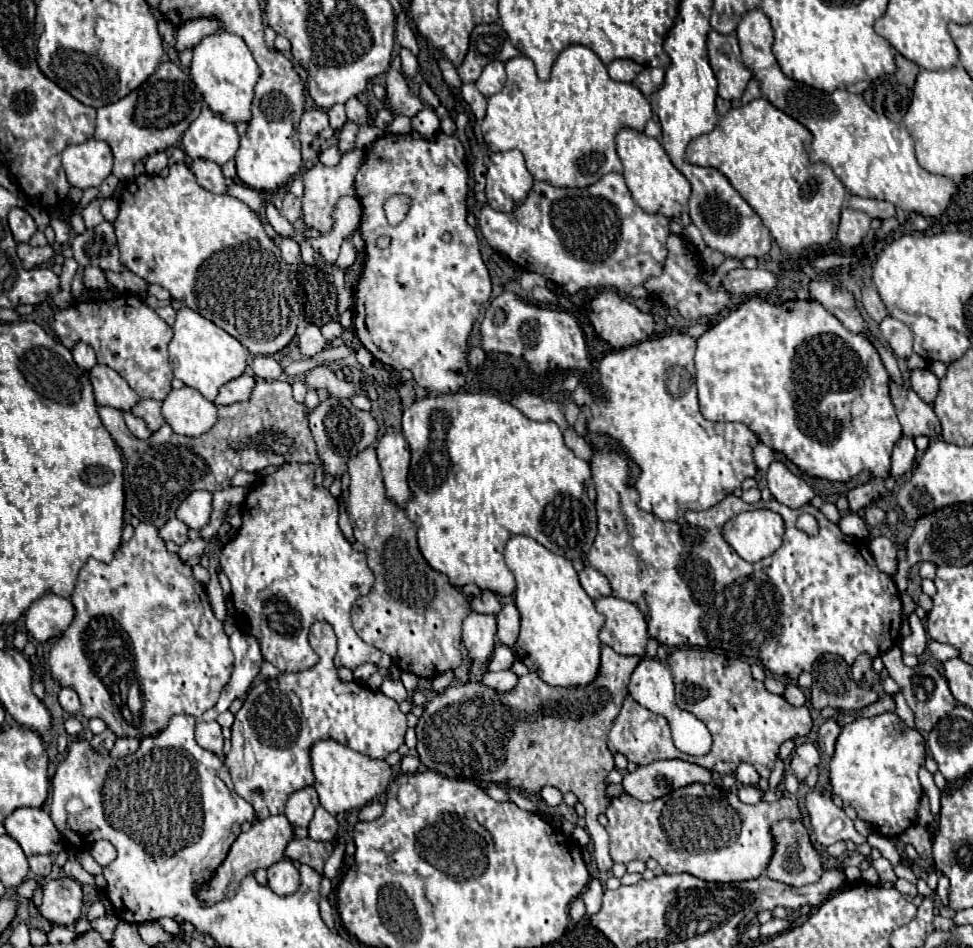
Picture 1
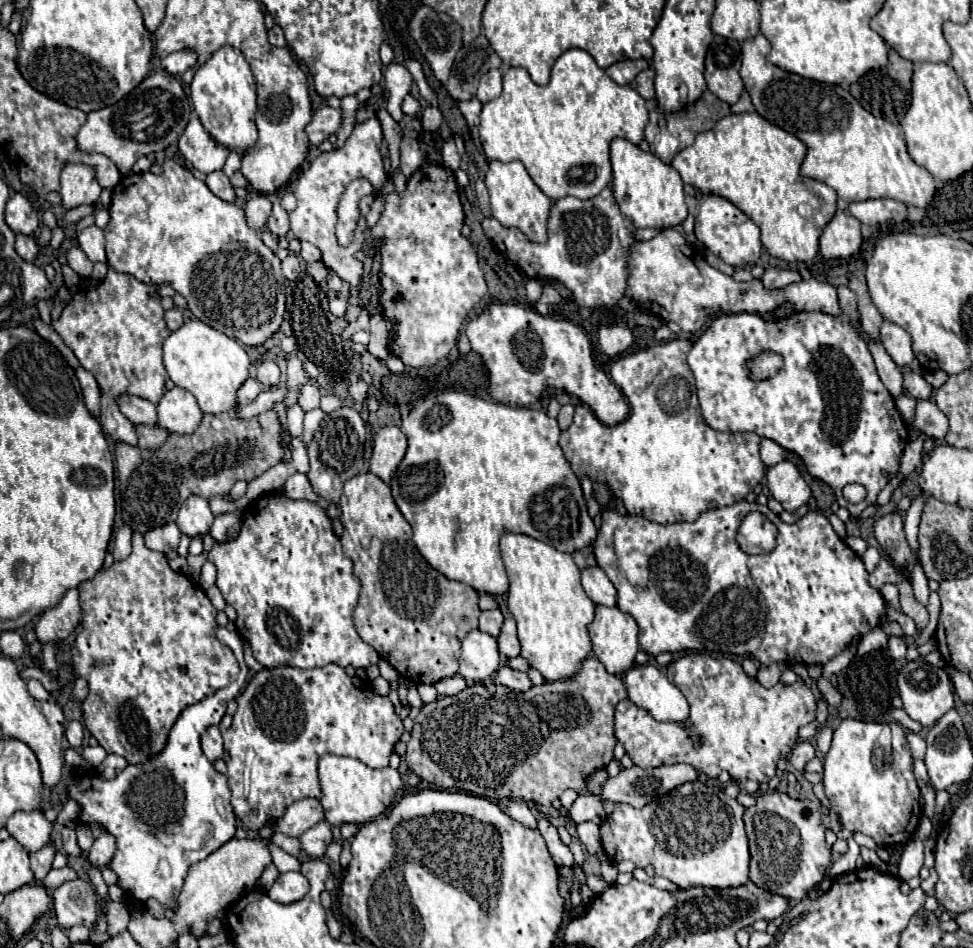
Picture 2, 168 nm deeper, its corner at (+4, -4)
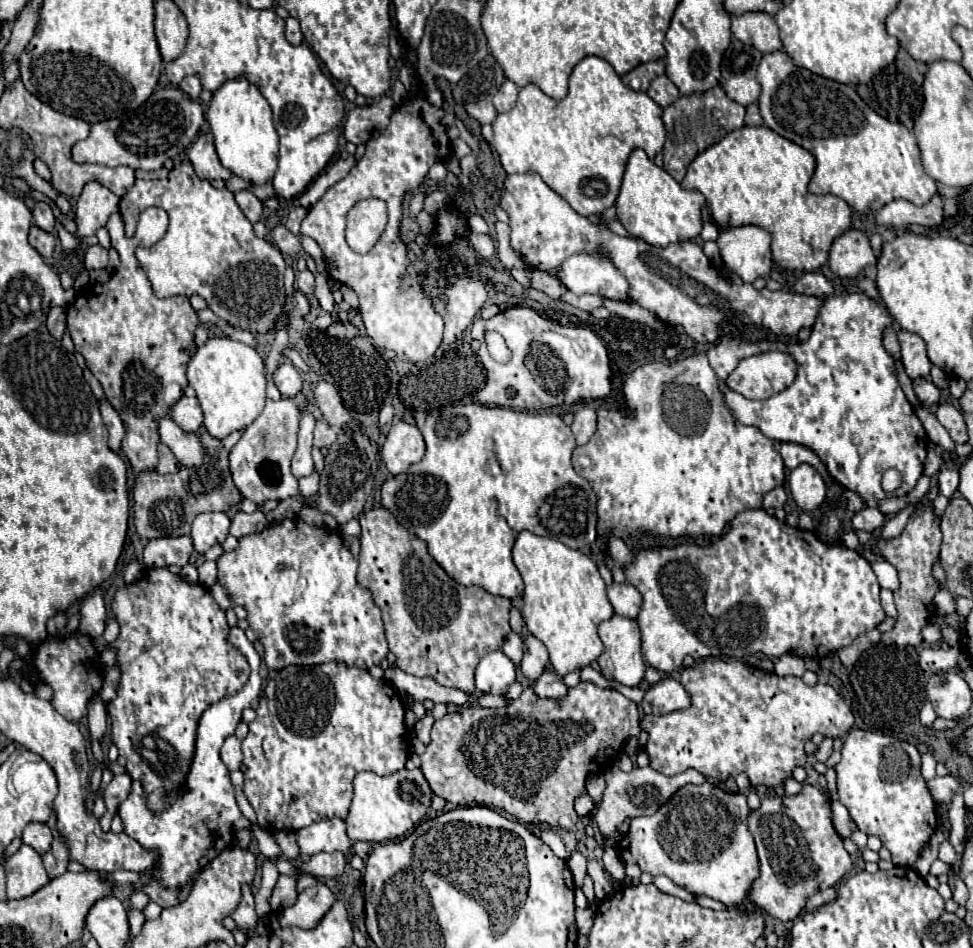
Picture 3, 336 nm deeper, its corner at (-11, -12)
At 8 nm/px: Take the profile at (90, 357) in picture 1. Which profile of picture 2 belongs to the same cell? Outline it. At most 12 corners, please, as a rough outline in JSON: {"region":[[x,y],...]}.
{"region":[[82,366],[76,368],[84,402],[94,416],[100,412],[100,388]]}

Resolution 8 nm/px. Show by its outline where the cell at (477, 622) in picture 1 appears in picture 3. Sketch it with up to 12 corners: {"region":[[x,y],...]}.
{"region":[[489,652],[475,672],[477,692],[503,696],[515,682],[515,664]]}

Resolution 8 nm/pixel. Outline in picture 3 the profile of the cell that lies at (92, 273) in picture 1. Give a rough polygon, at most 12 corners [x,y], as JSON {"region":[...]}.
{"region":[[101,244],[85,252],[87,270],[107,268],[107,250]]}

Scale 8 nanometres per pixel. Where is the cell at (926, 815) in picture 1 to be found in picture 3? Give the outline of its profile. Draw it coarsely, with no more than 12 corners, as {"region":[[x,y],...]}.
{"region":[[948,840],[939,848],[938,858],[954,864],[956,852]]}

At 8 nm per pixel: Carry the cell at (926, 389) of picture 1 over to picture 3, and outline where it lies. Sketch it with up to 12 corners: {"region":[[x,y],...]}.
{"region":[[925,378],[913,380],[913,390],[921,404],[939,402],[939,388]]}

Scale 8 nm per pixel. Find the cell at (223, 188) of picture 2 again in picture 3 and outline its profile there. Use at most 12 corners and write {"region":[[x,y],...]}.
{"region":[[243,190],[235,200],[245,218],[255,224],[261,220],[263,202]]}

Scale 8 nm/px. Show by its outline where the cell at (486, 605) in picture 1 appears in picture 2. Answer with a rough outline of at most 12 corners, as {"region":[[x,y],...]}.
{"region":[[498,608],[480,612],[478,628],[498,636],[504,616]]}

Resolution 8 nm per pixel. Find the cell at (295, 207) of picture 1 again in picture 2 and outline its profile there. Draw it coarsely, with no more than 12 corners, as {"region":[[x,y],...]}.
{"region":[[274,204],[266,226],[274,236],[290,230],[288,212]]}

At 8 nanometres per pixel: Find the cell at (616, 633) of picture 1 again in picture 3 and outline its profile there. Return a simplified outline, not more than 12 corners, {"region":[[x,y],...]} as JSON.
{"region":[[613,614],[601,622],[601,674],[639,686],[645,674],[639,624]]}

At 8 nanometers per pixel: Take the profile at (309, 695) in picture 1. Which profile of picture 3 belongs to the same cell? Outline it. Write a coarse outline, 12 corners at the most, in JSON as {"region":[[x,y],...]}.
{"region":[[279,670],[243,740],[267,832],[347,818],[357,772],[405,768],[395,688]]}

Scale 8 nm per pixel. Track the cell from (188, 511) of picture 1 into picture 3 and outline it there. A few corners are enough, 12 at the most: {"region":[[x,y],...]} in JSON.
{"region":[[223,512],[193,520],[193,548],[203,554],[229,536],[231,520]]}

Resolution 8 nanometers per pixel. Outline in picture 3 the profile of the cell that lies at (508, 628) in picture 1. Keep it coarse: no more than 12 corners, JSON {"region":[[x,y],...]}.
{"region":[[525,638],[521,672],[537,680],[549,664],[547,646]]}

